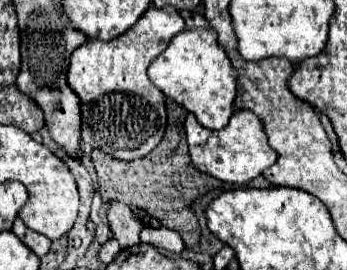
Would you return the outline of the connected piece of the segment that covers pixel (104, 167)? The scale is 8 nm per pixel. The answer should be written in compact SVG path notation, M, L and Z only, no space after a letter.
M179 107L179 109L167 109L167 113L169 113L169 123L165 137L147 157L133 161L119 161L105 155L103 151L93 151L93 161L99 177L99 195L105 203L109 201L127 203L131 211L143 221L143 225L173 229L183 237L185 247L193 247L199 243L201 227L189 205L195 197L219 189L221 181L195 169L189 159L185 129L183 129L187 111Z

